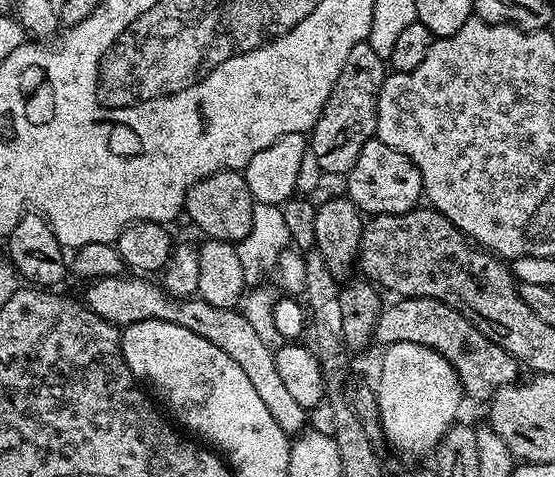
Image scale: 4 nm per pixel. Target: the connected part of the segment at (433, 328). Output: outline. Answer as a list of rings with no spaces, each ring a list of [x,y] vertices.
[[[431,297],[402,298],[397,304],[389,308],[386,306],[375,324],[373,339],[383,347],[397,342],[415,342],[435,348],[455,369],[459,384],[468,398],[486,400],[494,393],[495,388],[506,384],[510,378],[509,354],[483,332],[477,331],[471,321],[457,309]]]

